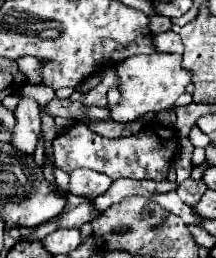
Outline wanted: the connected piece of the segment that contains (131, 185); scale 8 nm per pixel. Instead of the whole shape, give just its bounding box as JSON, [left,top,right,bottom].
[92,178,176,210]

